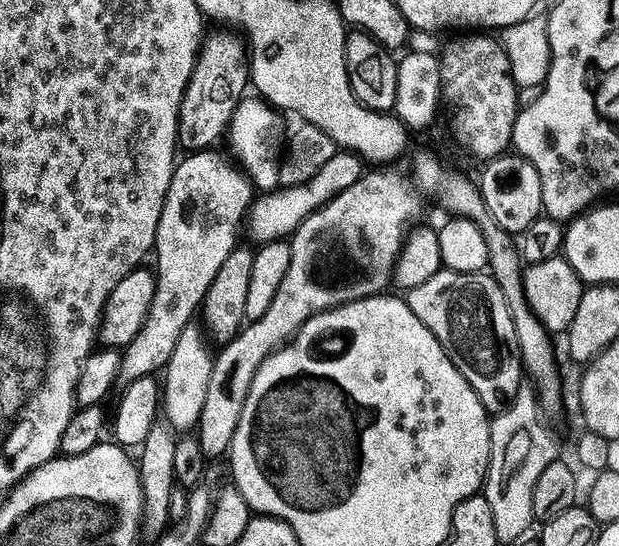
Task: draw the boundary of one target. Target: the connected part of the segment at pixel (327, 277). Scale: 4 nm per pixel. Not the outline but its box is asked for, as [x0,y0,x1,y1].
[198,168,425,459]

